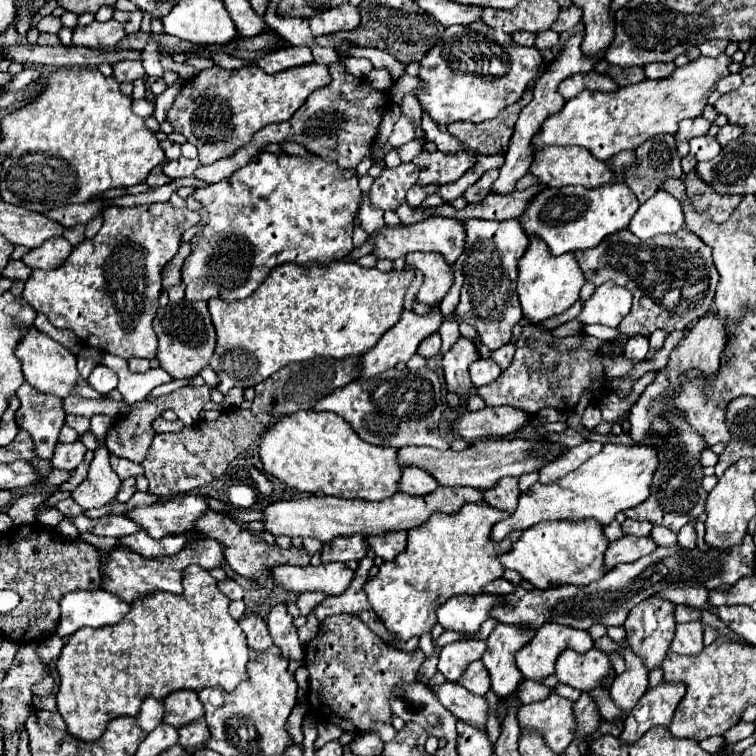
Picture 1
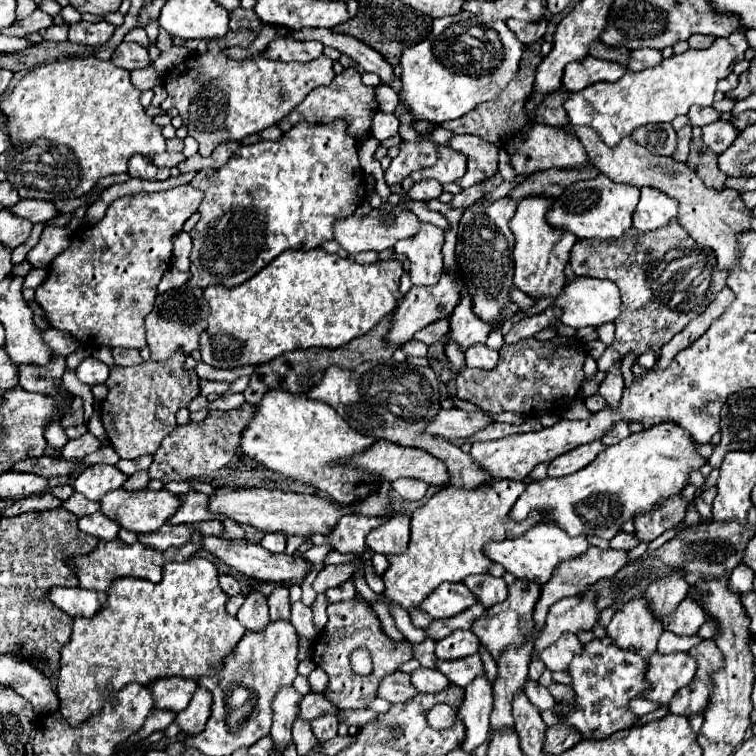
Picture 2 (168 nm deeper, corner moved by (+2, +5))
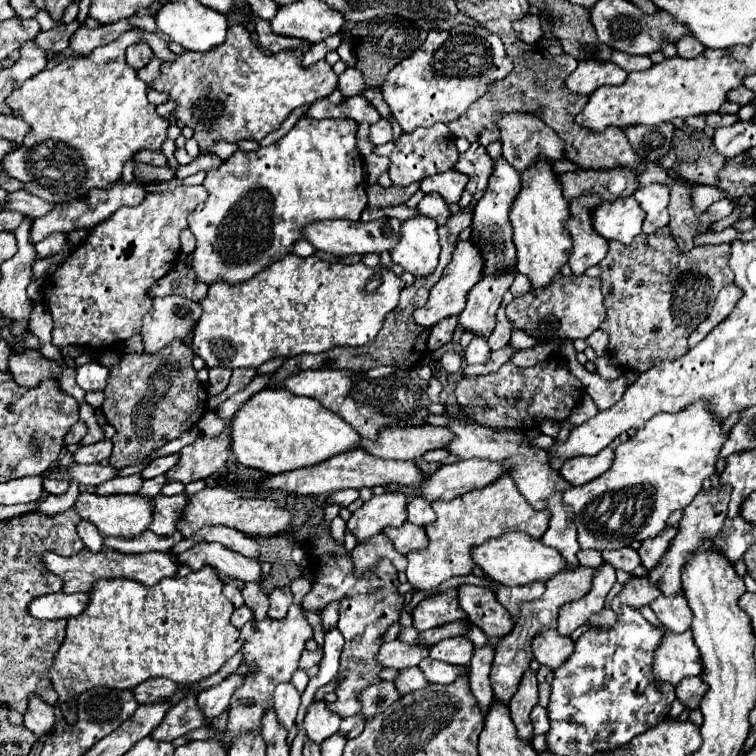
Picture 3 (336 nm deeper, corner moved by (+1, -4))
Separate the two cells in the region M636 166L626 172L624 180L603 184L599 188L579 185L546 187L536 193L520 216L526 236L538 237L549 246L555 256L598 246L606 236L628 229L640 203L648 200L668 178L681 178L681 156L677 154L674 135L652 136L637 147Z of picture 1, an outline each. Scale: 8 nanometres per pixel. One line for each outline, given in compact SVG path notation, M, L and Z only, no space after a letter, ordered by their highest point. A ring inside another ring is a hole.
M674 135L652 136L637 147L636 166L626 172L624 182L640 203L648 200L668 178L681 178L681 156Z
M624 180L603 184L599 188L579 185L546 187L536 193L520 216L526 236L538 237L549 246L555 256L598 246L606 236L628 229L640 202Z

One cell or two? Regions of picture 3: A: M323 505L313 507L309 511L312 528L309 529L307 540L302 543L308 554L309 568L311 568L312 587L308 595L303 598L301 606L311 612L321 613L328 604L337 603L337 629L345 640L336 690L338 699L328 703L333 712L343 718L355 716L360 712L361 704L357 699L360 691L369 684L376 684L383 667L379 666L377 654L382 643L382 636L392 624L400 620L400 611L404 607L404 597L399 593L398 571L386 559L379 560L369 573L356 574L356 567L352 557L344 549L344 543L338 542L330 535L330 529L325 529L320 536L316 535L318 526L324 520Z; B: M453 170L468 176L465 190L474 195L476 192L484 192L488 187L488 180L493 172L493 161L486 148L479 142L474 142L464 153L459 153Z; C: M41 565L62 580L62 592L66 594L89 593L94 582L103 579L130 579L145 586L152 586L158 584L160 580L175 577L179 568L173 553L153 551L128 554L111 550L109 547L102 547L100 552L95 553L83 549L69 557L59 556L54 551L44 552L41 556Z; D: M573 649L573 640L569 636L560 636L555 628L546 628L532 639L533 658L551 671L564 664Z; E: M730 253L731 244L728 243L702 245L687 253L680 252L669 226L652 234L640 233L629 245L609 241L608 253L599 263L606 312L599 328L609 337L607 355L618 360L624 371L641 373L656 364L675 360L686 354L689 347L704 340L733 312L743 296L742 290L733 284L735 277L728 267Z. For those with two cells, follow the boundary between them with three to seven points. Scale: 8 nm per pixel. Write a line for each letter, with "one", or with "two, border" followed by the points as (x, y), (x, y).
A: one
B: one
C: one
D: one
E: two, border (732, 283), (728, 283), (717, 293), (709, 313), (688, 336), (689, 346)

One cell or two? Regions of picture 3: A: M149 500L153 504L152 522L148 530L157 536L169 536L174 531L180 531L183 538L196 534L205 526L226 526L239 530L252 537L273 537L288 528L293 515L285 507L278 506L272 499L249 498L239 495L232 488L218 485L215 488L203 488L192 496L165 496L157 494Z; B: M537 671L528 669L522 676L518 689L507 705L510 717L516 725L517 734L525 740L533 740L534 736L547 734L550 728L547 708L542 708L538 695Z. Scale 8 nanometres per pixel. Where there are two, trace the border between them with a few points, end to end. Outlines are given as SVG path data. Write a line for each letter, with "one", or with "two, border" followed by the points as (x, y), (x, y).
A: two, border (187, 496), (182, 513), (176, 522), (177, 530)
B: two, border (537, 703), (530, 713), (533, 736)

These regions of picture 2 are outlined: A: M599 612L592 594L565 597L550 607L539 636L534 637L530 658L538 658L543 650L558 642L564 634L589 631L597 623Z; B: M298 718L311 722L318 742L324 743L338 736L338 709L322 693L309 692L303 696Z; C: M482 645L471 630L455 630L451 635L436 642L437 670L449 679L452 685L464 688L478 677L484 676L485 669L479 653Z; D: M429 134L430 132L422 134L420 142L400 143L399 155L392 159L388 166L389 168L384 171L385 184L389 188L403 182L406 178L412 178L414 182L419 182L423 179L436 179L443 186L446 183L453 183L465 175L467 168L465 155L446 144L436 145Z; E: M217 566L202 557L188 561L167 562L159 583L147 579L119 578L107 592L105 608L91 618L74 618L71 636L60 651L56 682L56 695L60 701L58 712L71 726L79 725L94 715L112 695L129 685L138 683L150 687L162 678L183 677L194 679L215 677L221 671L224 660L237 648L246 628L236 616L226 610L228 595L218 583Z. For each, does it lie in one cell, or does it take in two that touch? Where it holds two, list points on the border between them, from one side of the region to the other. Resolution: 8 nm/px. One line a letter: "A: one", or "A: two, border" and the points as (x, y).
A: one
B: two, border (337, 713), (323, 713), (310, 721)
C: two, border (478, 653), (475, 652), (466, 657), (447, 661), (438, 660)
D: two, border (437, 145), (435, 147), (437, 155), (435, 162), (430, 166), (416, 170), (410, 177)
E: one

